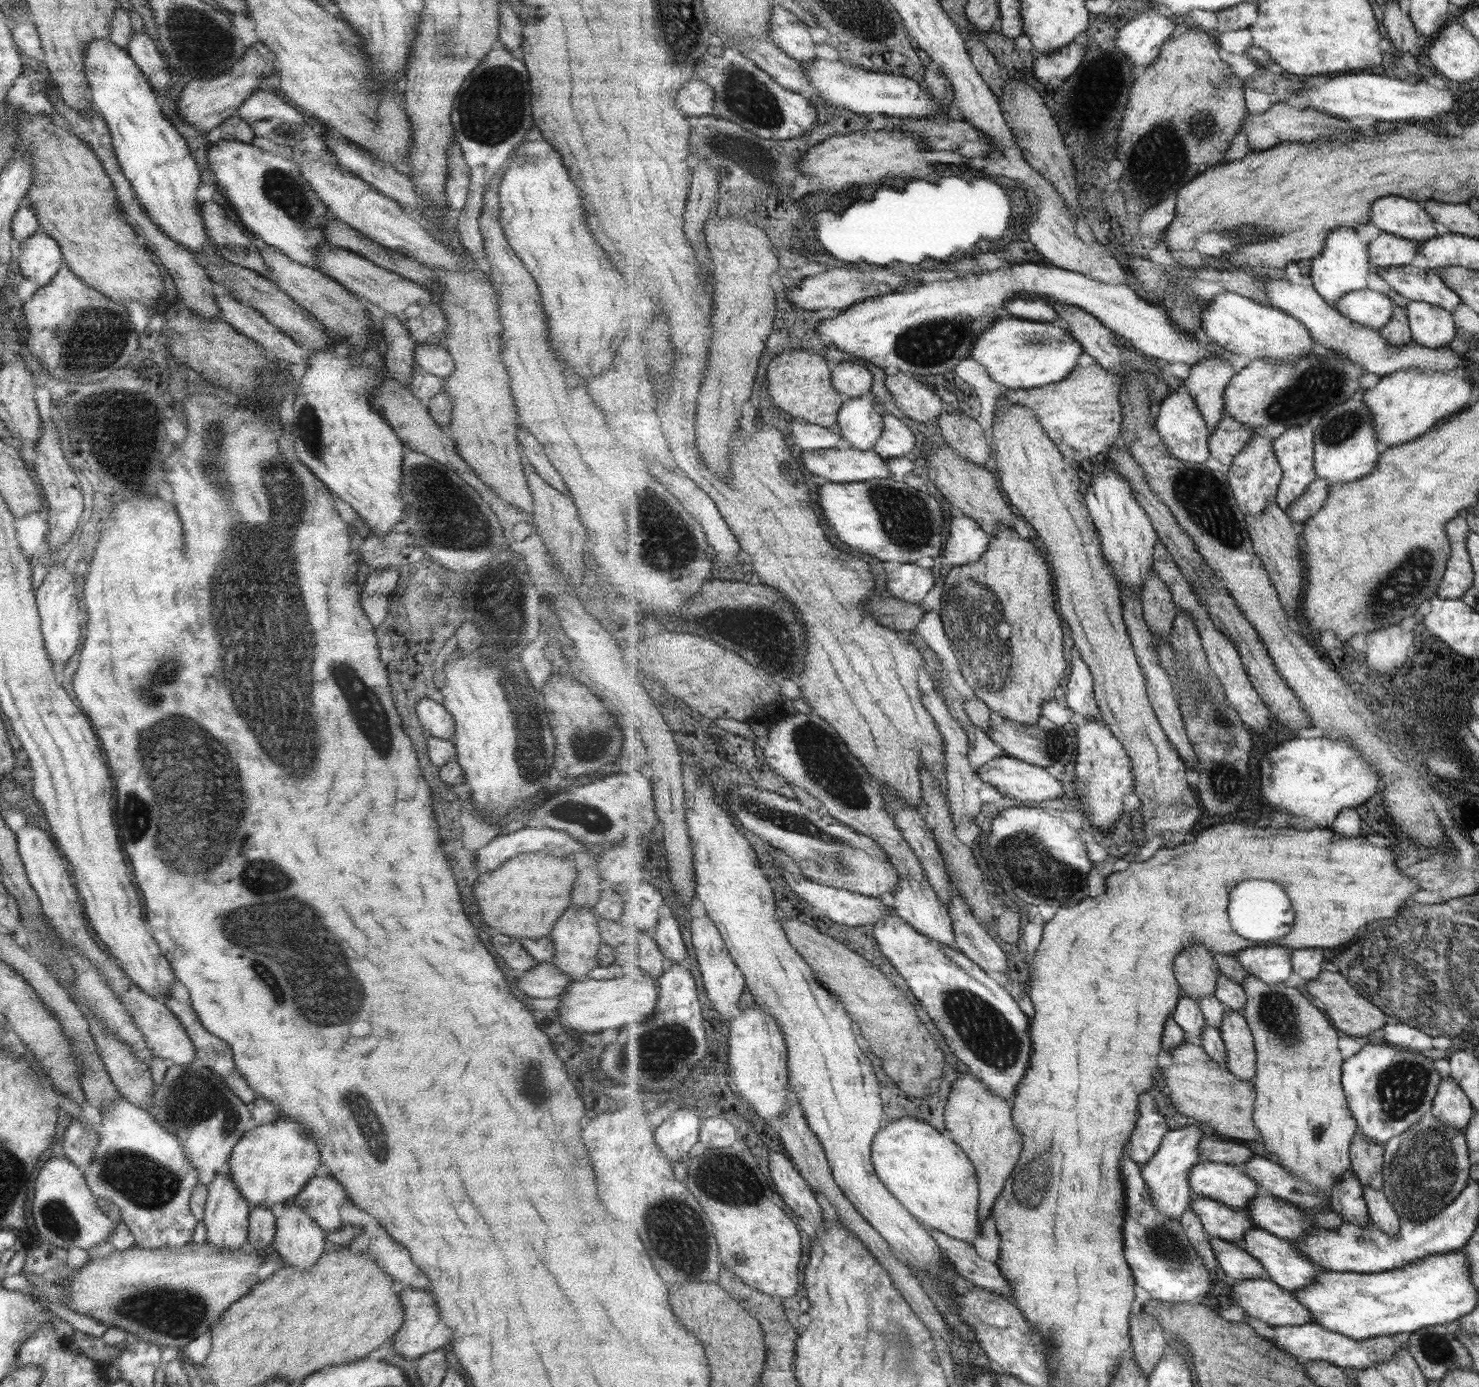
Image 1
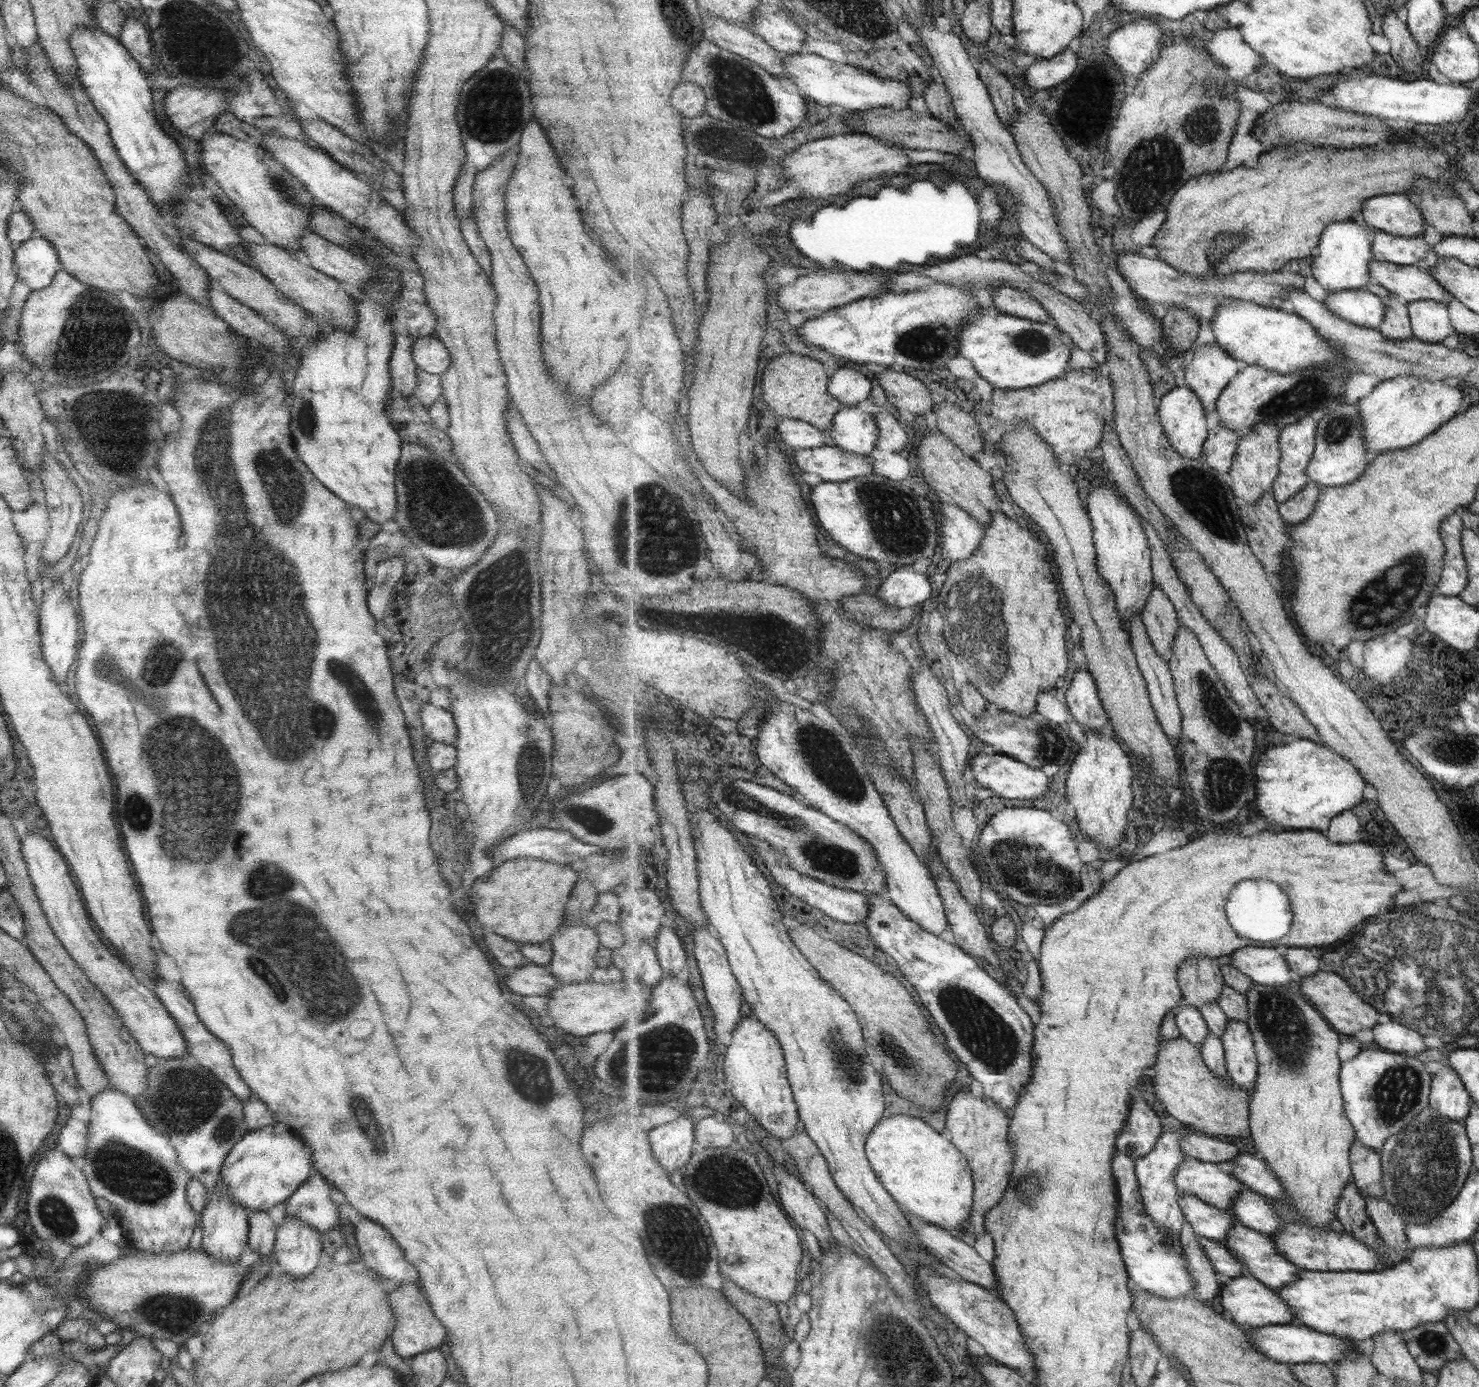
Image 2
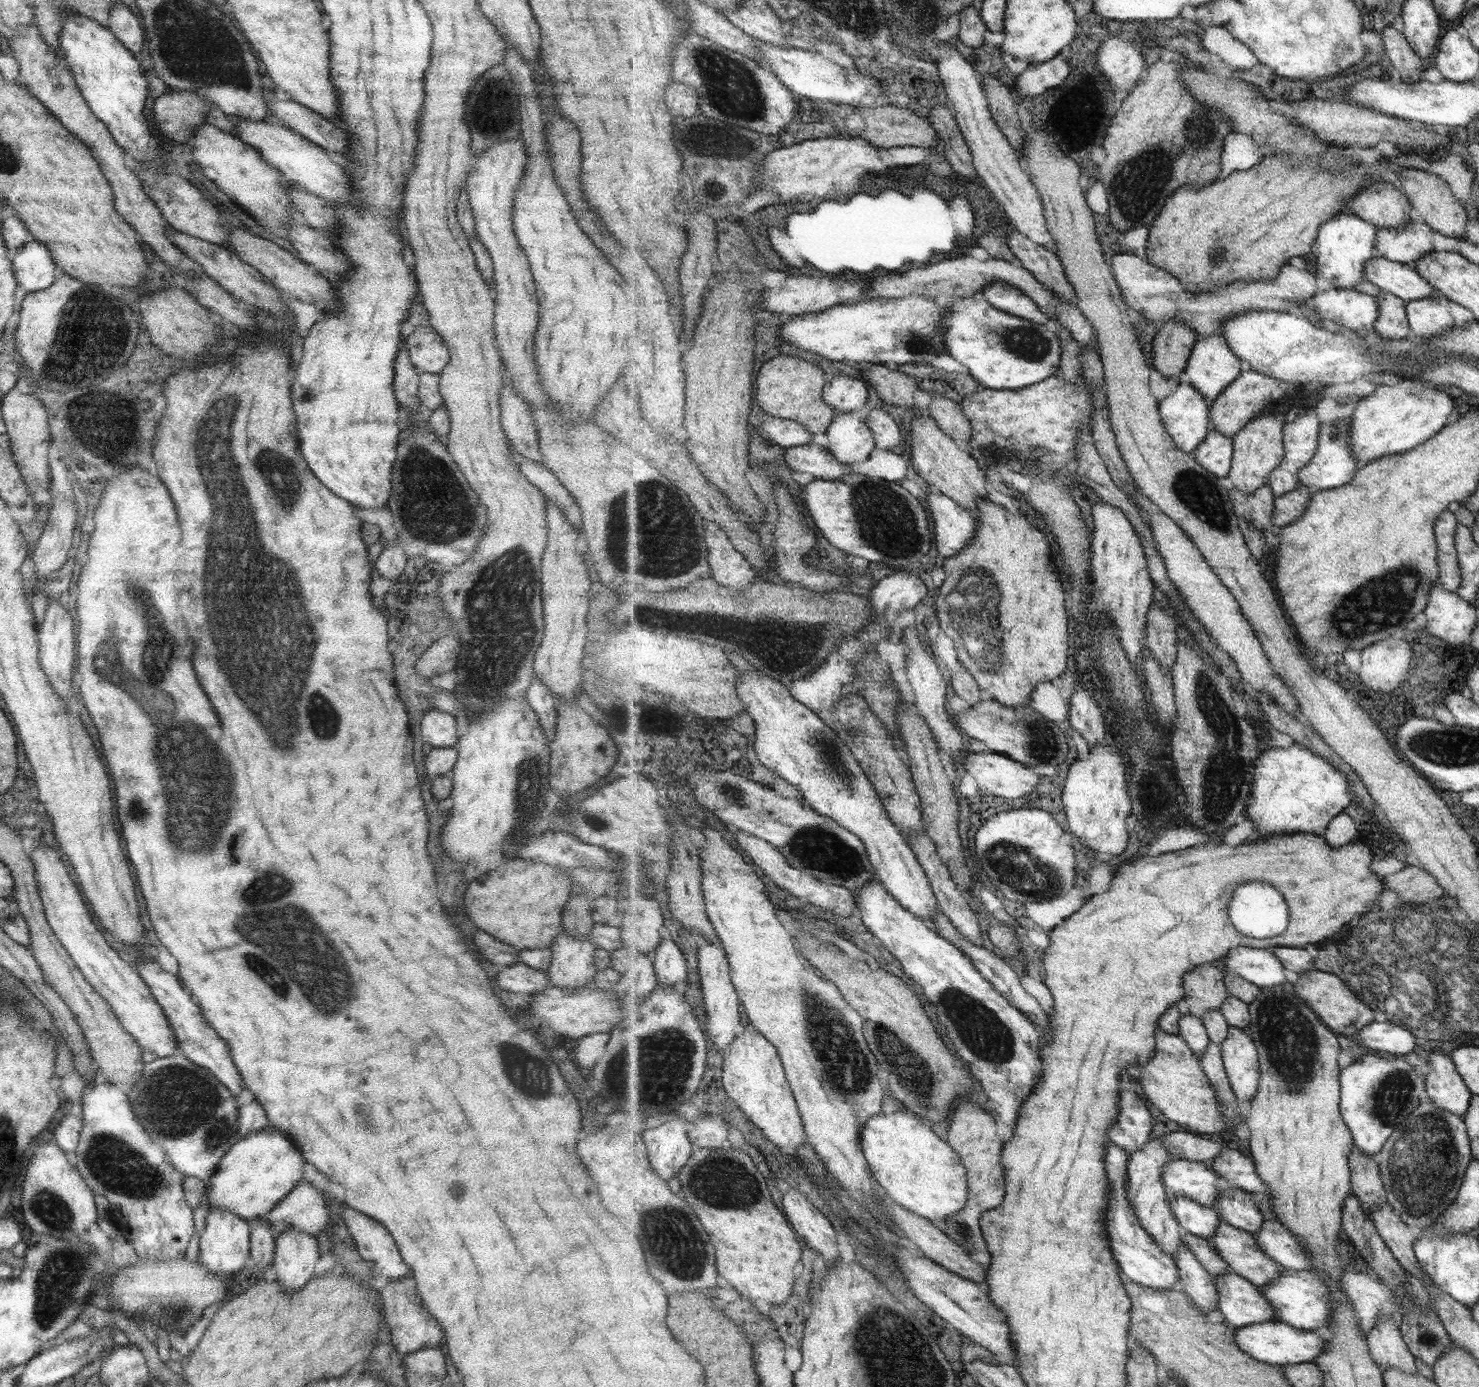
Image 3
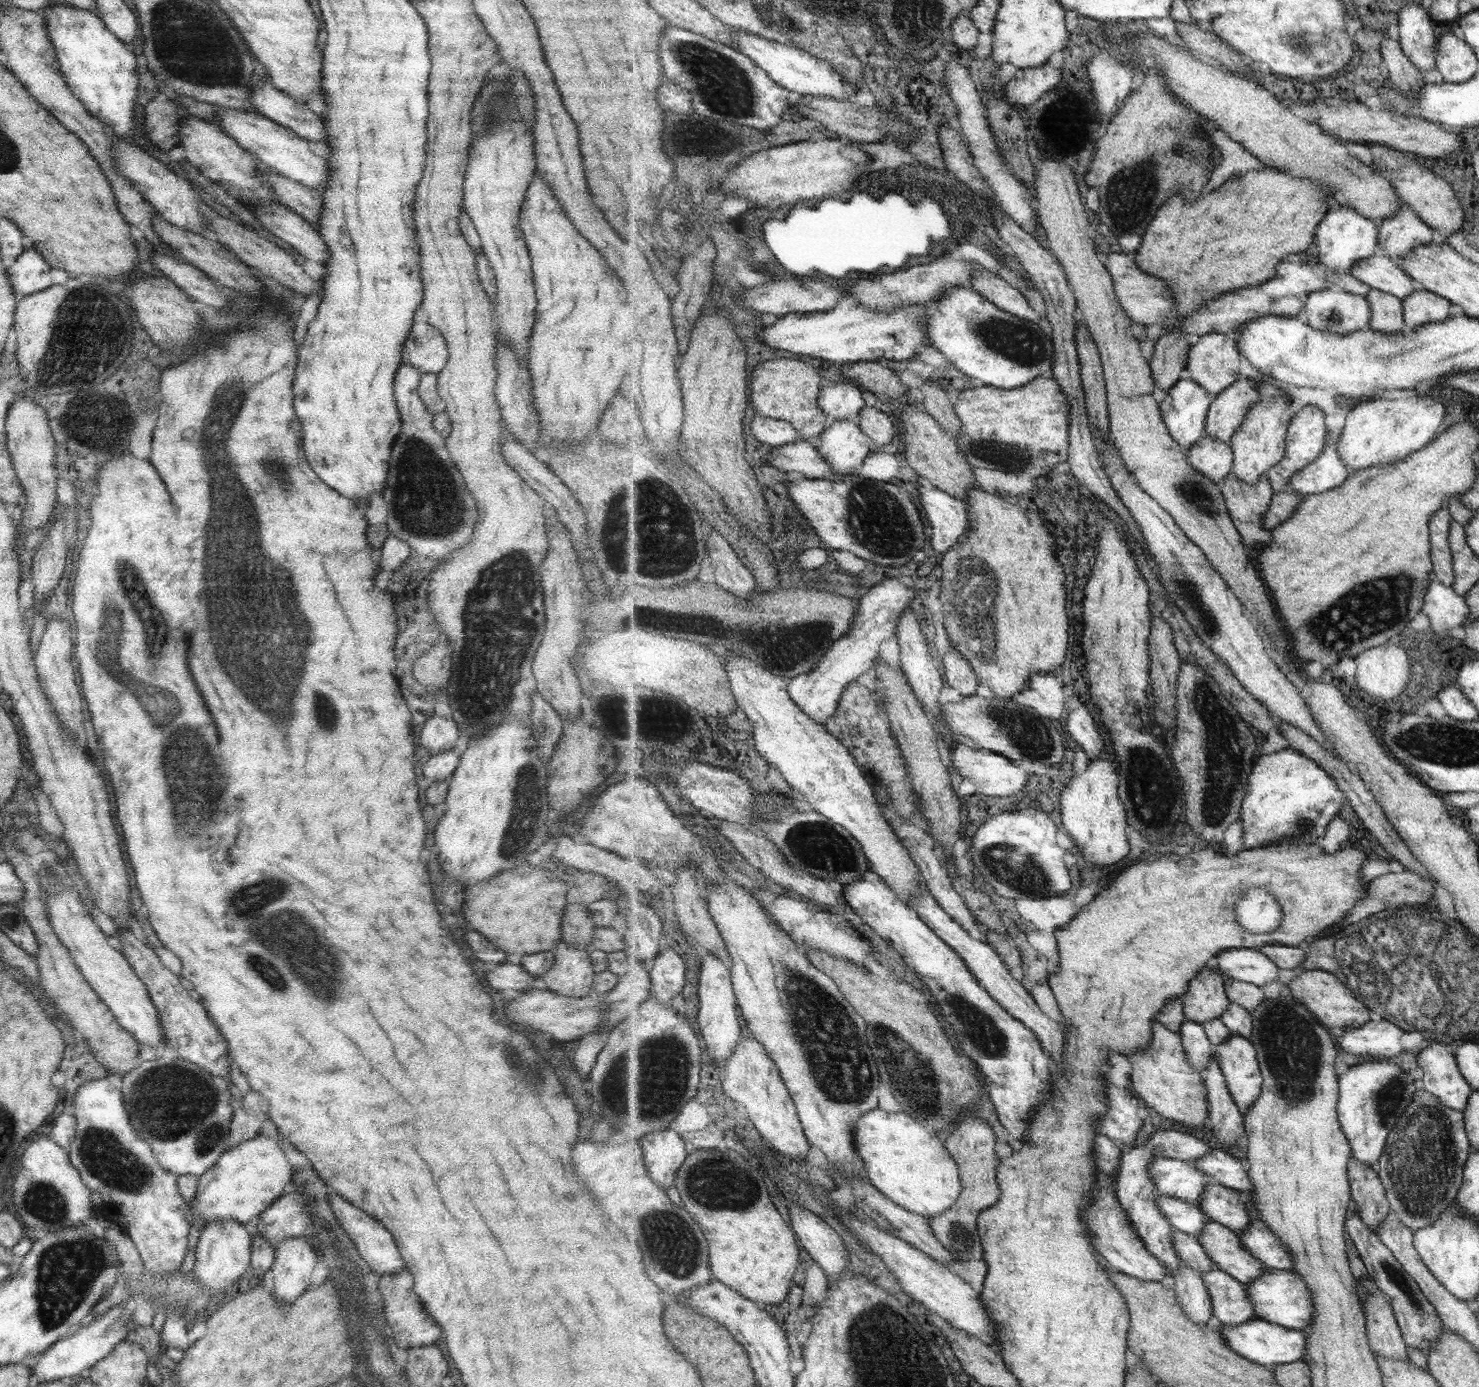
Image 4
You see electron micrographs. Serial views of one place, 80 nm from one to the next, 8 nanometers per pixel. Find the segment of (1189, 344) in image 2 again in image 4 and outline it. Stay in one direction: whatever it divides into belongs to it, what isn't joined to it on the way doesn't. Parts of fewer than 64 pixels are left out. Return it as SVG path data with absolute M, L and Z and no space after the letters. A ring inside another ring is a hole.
M1180 328L1167 329L1154 344L1150 366L1157 386L1163 390L1173 388L1186 375L1192 346L1185 339L1185 333Z

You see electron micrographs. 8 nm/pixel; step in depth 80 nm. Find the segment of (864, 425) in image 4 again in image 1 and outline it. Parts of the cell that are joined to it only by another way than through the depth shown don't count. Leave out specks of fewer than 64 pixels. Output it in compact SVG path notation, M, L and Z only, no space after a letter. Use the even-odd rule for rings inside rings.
M884 414L884 431L877 441L875 452L883 458L905 456L917 446L917 438L913 430L899 420L897 416Z

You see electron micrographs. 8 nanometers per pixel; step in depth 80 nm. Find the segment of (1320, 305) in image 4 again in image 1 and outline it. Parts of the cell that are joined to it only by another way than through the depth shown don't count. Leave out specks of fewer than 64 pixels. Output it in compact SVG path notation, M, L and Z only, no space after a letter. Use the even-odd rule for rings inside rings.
M1373 289L1359 290L1345 294L1334 304L1347 318L1359 324L1380 330L1393 316L1395 303L1387 294L1373 292Z

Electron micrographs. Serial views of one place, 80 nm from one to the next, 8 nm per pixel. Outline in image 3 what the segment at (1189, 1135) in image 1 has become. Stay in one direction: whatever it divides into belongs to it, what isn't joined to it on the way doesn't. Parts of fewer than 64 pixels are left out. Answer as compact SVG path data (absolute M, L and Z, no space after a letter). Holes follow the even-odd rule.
M1162 1138L1149 1141L1141 1150L1130 1155L1128 1166L1128 1183L1126 1186L1127 1198L1136 1210L1137 1216L1145 1230L1157 1241L1163 1252L1175 1256L1183 1243L1184 1230L1175 1218L1164 1183L1162 1170L1165 1164L1170 1163L1172 1156L1162 1143Z

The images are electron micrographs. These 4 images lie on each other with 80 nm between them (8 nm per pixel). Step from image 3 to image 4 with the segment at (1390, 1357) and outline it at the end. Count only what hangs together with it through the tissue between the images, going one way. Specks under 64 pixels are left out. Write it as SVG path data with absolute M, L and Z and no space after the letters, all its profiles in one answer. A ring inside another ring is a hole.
M1361 1277L1360 1282L1368 1290L1368 1301L1364 1302L1366 1329L1371 1348L1377 1355L1405 1360L1407 1356L1406 1340L1403 1338L1392 1304L1377 1283L1371 1277Z

